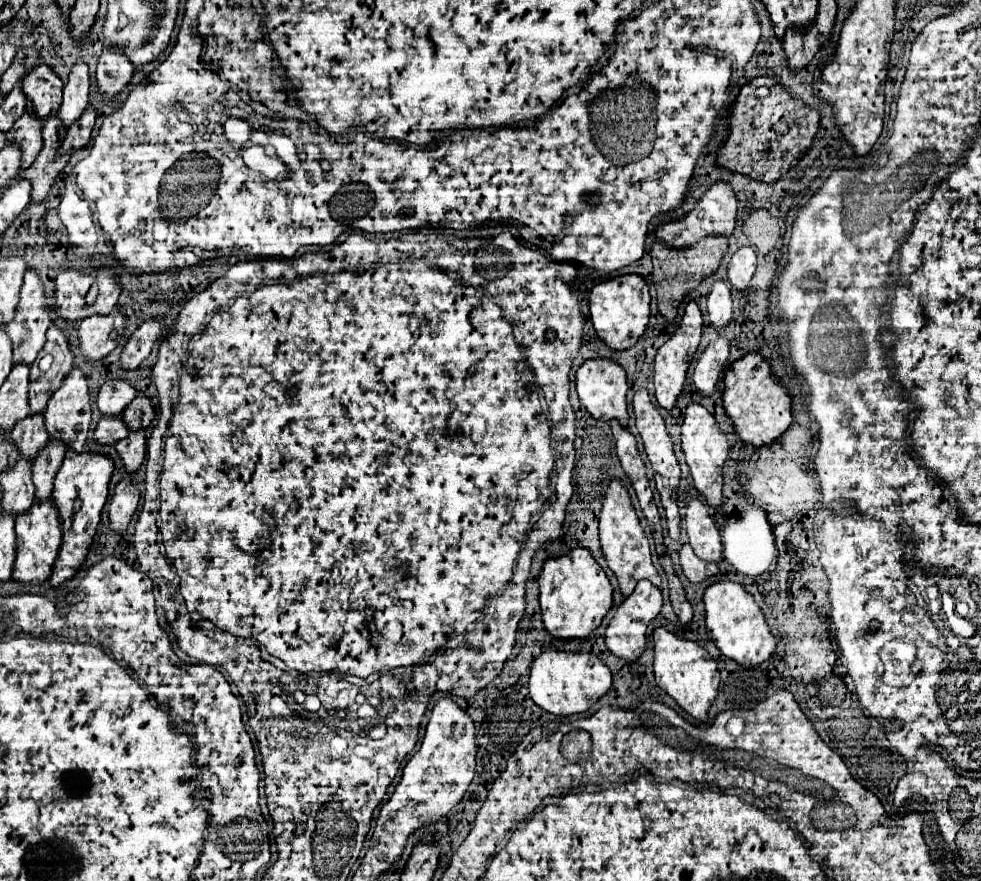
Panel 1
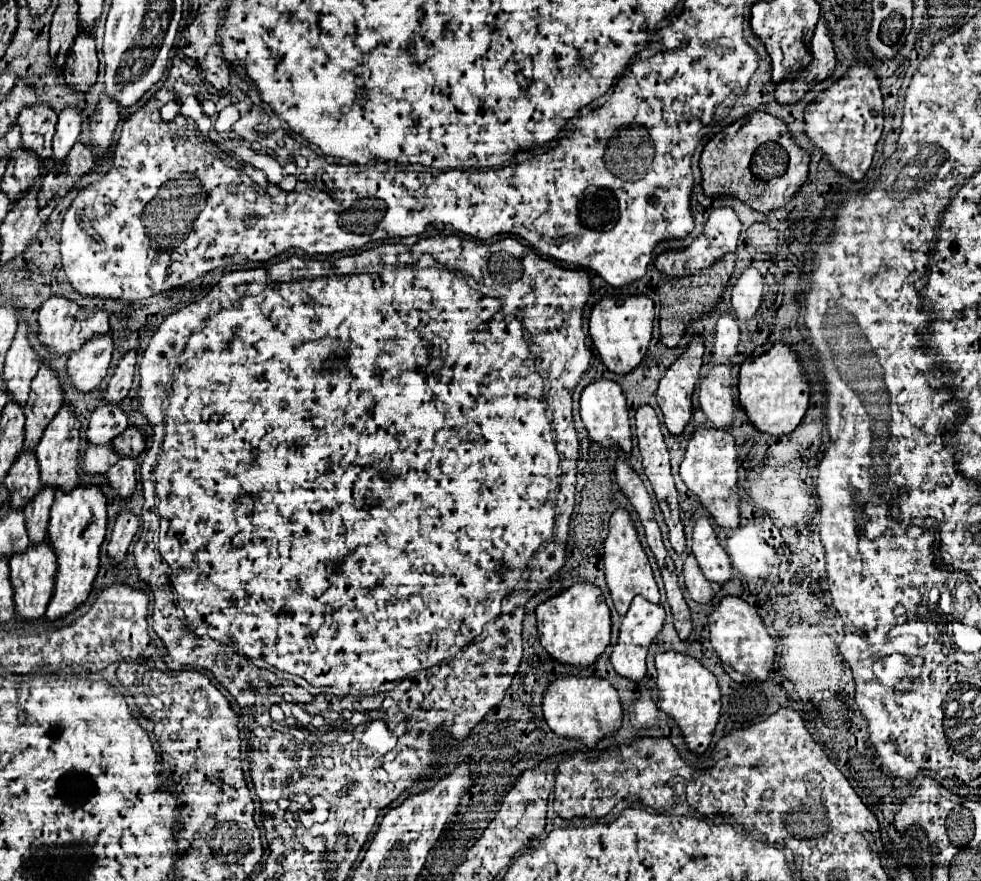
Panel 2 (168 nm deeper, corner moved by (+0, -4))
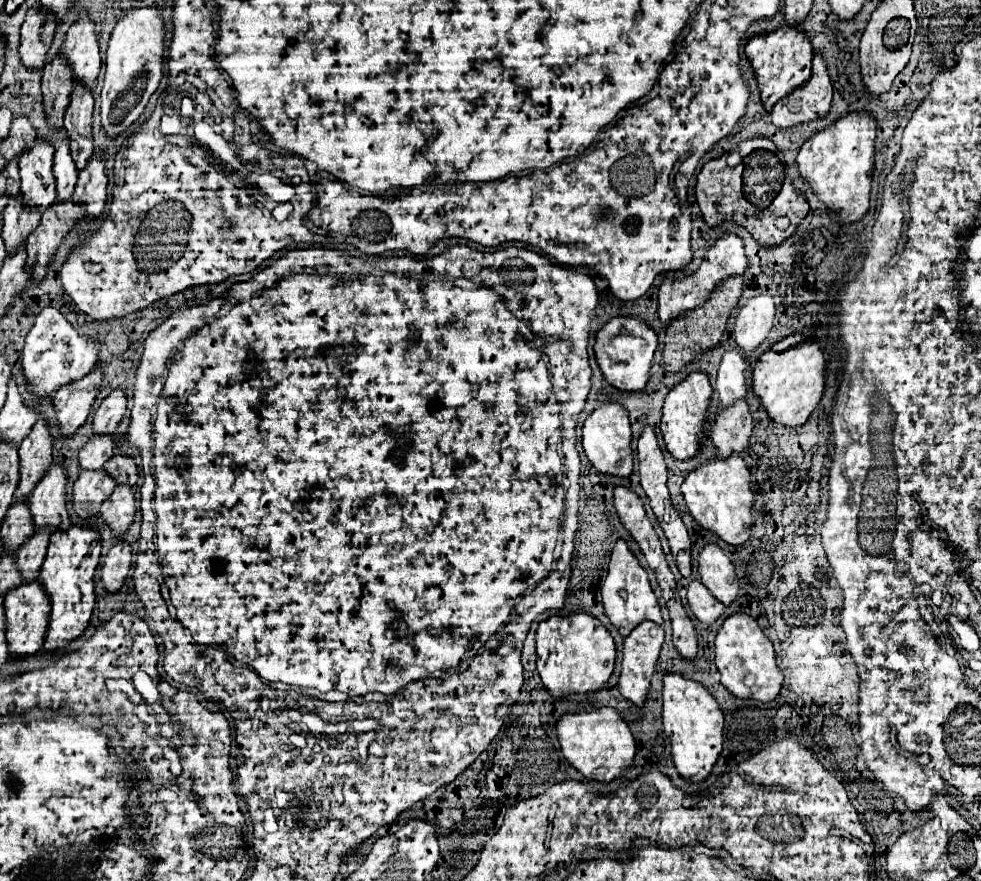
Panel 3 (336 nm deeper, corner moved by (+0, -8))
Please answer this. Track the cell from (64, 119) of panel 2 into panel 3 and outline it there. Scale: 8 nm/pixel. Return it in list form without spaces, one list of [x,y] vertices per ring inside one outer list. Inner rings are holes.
[[[61,141],[57,151],[55,151],[55,159],[53,159],[53,175],[57,179],[57,203],[65,203],[71,199],[75,183],[77,183],[77,169],[75,163],[71,159],[69,153],[69,145],[67,141]]]

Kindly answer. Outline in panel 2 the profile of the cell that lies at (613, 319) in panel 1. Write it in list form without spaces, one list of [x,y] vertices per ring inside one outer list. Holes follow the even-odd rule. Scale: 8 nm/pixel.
[[[631,295],[623,305],[617,305],[611,297],[605,297],[591,309],[589,333],[593,337],[601,361],[609,371],[629,373],[641,363],[651,339],[653,319],[655,319],[653,301],[647,295]]]

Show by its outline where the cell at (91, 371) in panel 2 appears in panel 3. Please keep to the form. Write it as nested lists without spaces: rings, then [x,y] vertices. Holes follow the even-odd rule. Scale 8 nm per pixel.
[[[91,371],[81,381],[69,383],[53,395],[53,407],[57,411],[57,427],[63,437],[73,437],[93,407],[103,381],[101,371]]]

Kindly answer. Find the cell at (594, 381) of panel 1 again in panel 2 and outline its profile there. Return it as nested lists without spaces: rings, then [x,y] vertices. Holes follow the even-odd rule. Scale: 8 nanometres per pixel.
[[[599,379],[589,383],[581,393],[581,419],[589,431],[589,437],[603,447],[621,447],[625,453],[631,451],[631,431],[629,431],[629,415],[627,403],[623,397],[623,389],[611,379]]]

